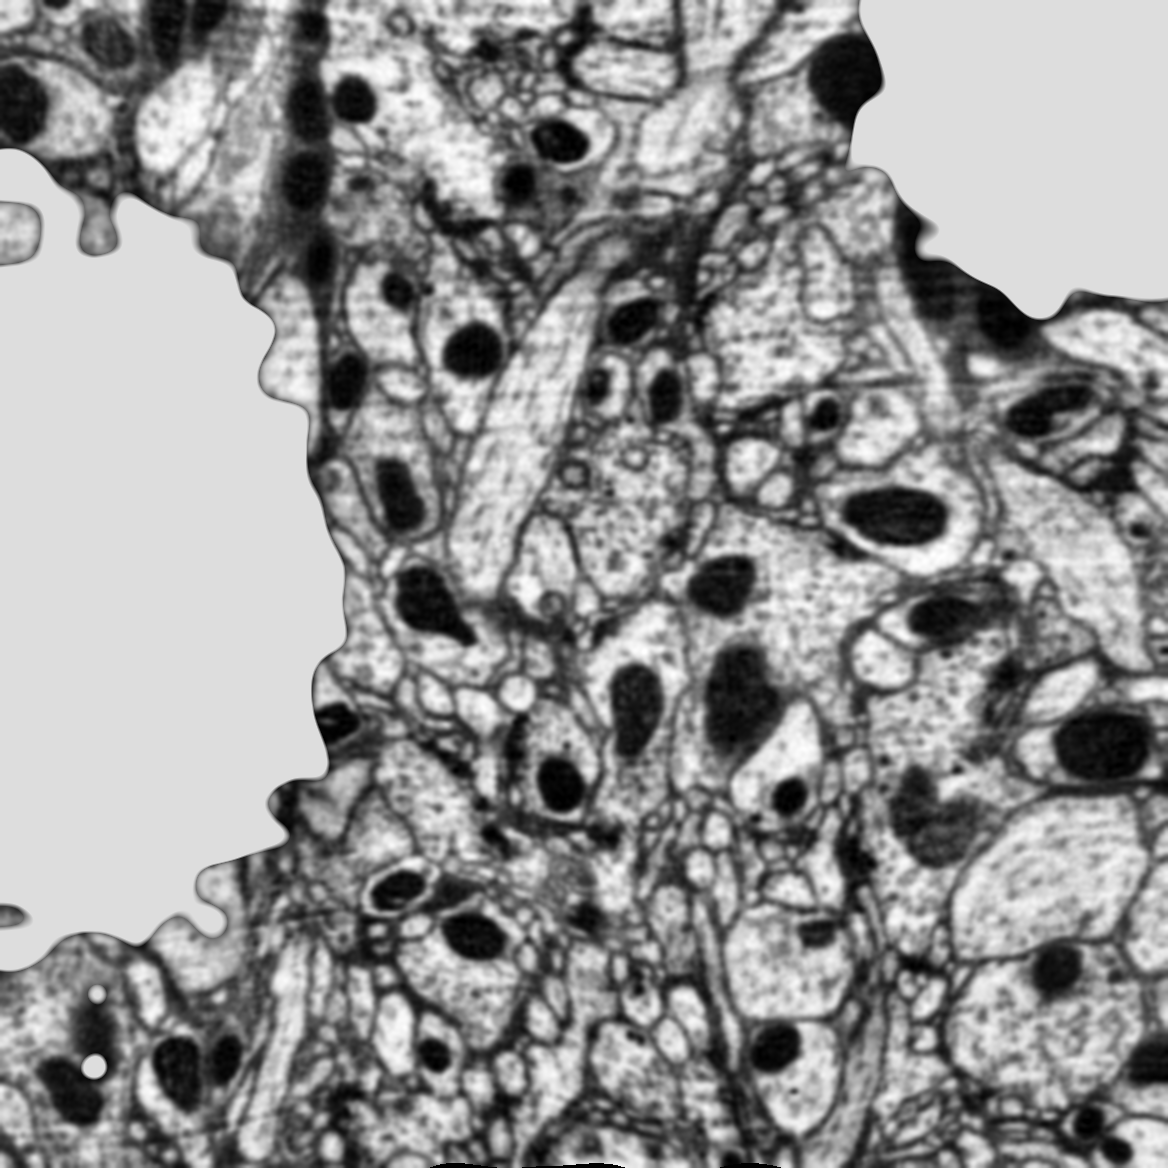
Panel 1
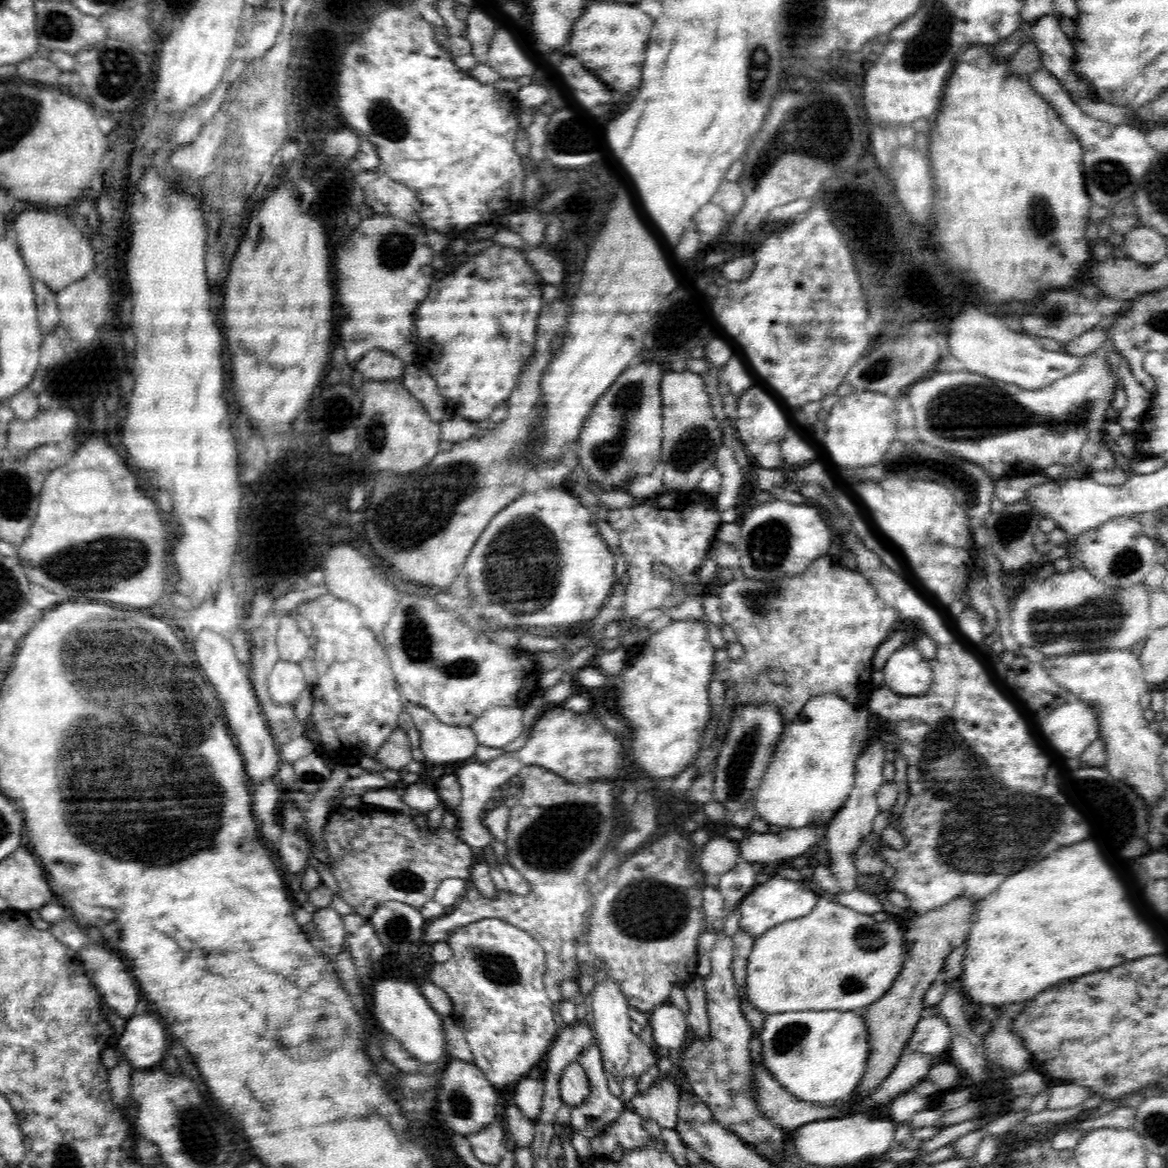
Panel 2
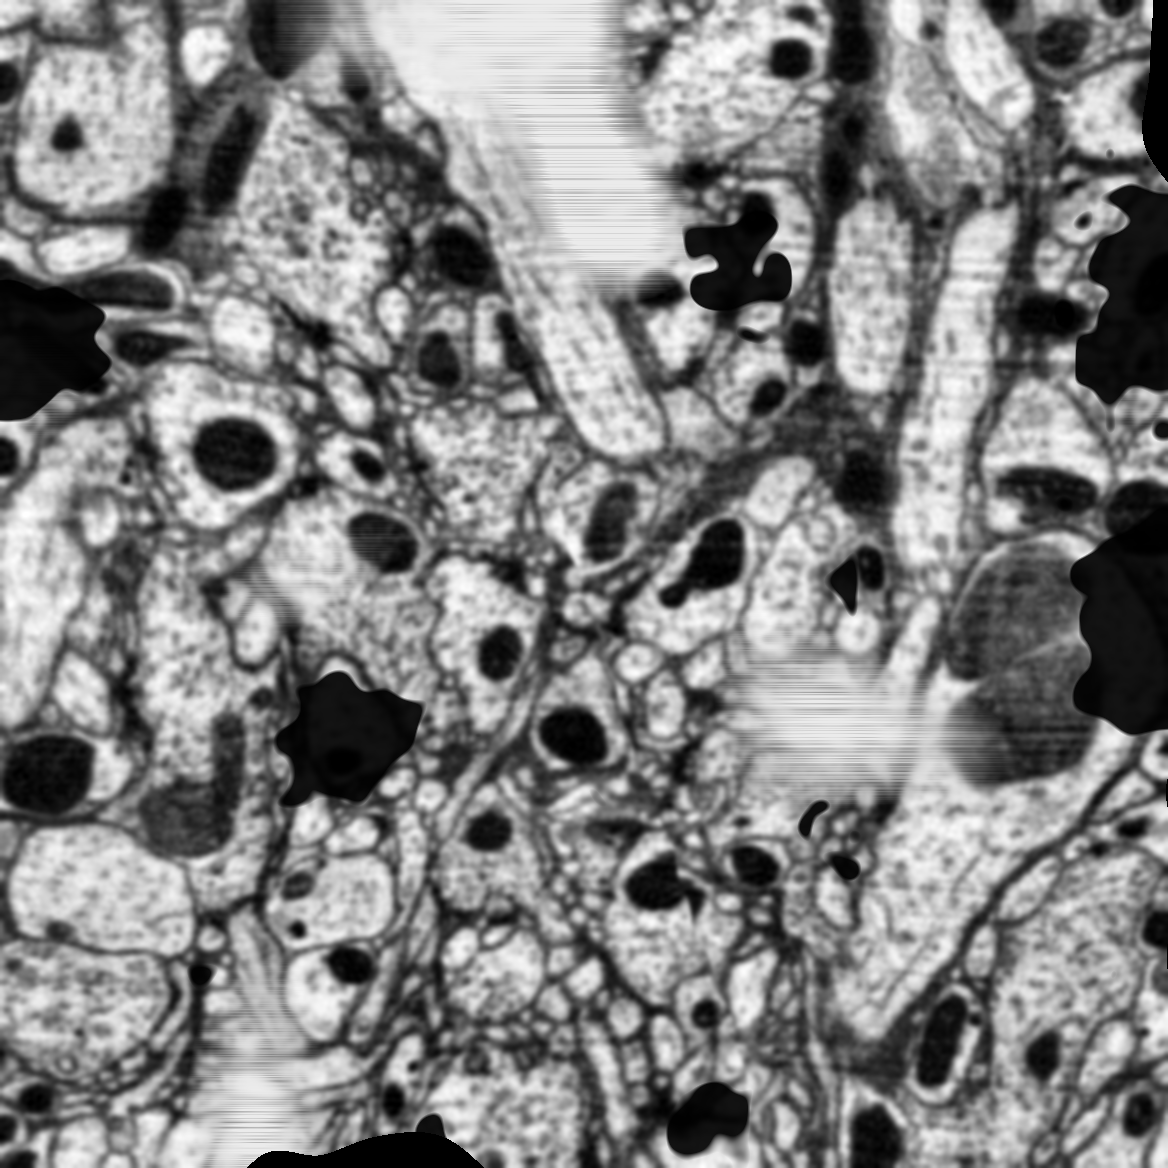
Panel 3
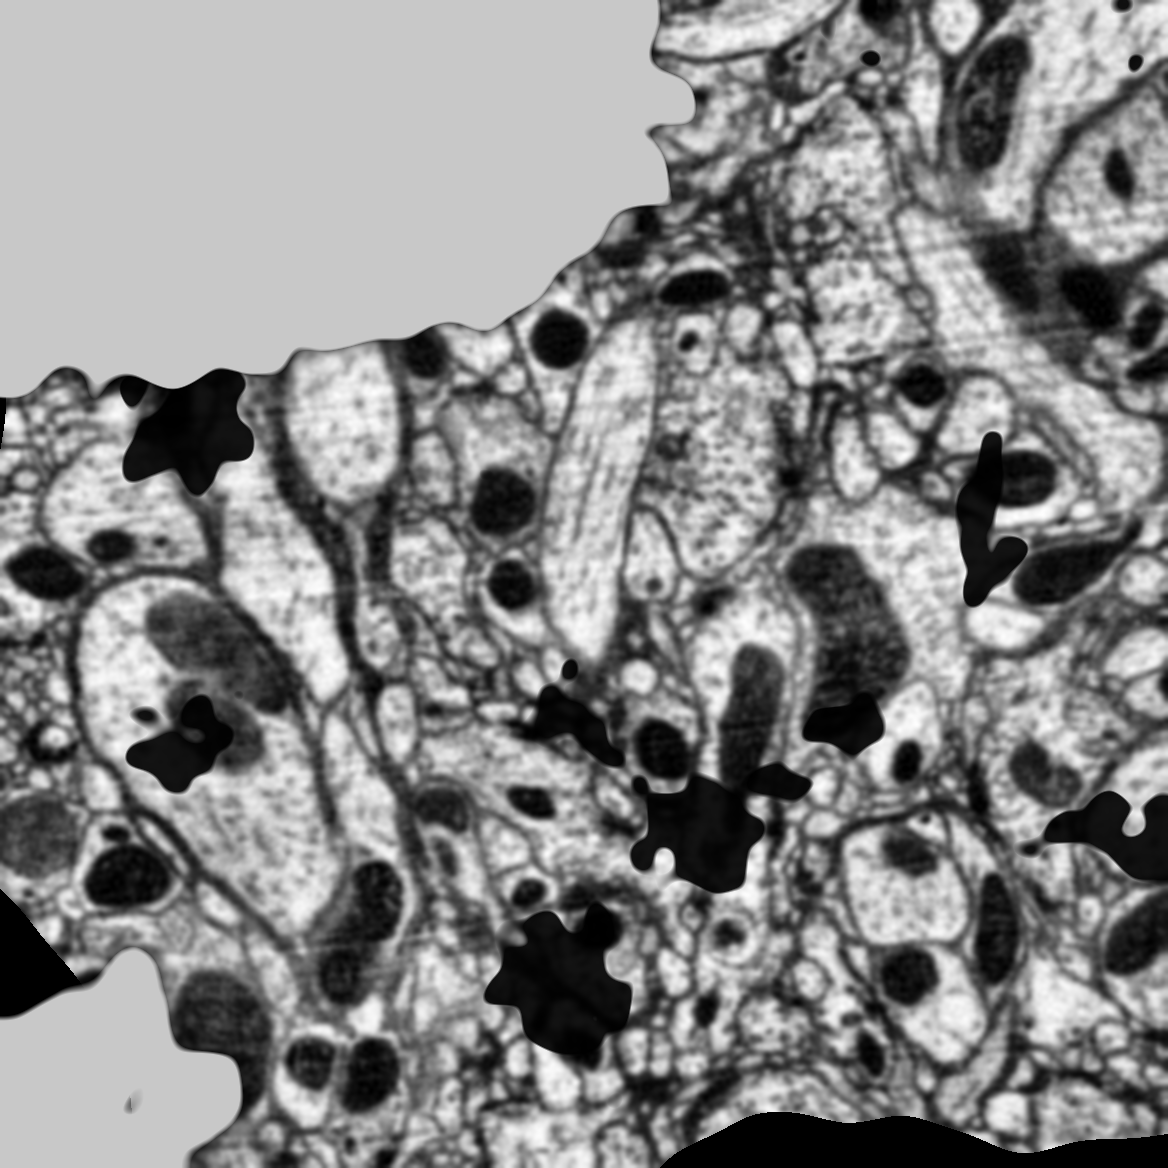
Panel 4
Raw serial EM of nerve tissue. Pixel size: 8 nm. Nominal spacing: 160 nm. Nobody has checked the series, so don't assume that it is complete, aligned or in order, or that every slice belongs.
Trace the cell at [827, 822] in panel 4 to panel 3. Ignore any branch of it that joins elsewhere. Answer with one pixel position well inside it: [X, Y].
[429, 795]

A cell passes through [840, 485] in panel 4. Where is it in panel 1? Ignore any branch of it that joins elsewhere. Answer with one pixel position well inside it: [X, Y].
[750, 459]

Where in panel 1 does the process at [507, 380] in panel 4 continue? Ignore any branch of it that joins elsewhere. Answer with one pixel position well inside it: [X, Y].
[398, 384]

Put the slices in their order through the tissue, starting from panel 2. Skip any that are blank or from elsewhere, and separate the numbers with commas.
2, 3, 1, 4

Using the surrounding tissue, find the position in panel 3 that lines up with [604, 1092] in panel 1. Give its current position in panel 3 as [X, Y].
[533, 1018]

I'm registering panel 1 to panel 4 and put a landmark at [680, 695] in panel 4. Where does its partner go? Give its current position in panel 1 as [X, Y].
[567, 718]

